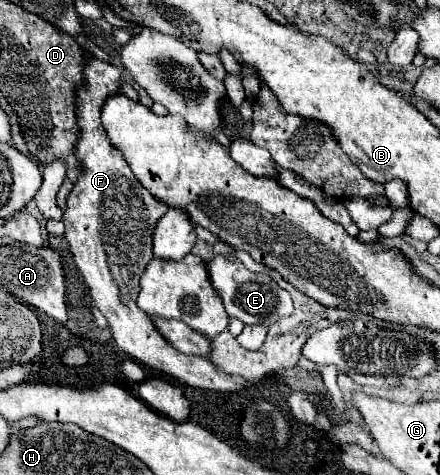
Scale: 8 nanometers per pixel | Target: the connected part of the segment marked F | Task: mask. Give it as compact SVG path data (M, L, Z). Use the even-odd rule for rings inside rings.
M85 52L83 84L75 92L75 118L79 126L75 158L81 164L81 170L79 180L67 196L67 208L61 220L65 224L65 240L73 254L73 262L89 286L95 306L107 318L119 350L193 388L215 392L241 390L241 386L235 384L229 374L219 372L211 360L187 356L175 350L155 330L151 316L139 310L135 302L139 294L139 278L153 260L151 234L155 232L155 222L159 222L169 206L165 202L157 202L157 198L143 188L137 178L133 178L127 160L123 160L119 150L111 146L107 132L103 132L101 108L109 96L121 92L121 82L123 74L117 66L101 62L91 52Z

